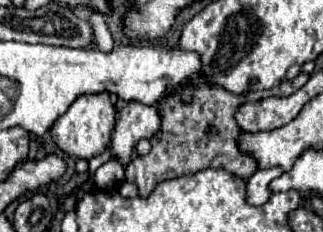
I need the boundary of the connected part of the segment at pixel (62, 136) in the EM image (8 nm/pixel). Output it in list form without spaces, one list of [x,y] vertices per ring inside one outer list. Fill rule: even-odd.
[[[99,92],[99,94],[85,94],[79,96],[69,110],[53,124],[51,128],[51,136],[53,142],[69,156],[75,158],[93,158],[97,154],[101,154],[105,150],[105,146],[111,142],[111,134],[113,134],[113,126],[115,126],[115,106],[111,104],[109,92]]]

